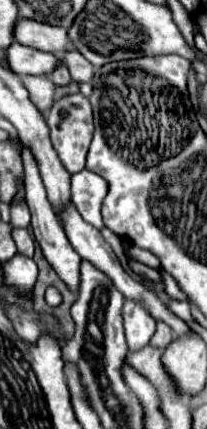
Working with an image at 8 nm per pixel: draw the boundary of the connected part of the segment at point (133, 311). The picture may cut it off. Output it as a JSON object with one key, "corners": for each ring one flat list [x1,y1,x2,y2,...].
{"corners":[[125,301,123,319,125,319,125,335,129,349,137,351,145,347,155,333,155,319,137,301]]}

